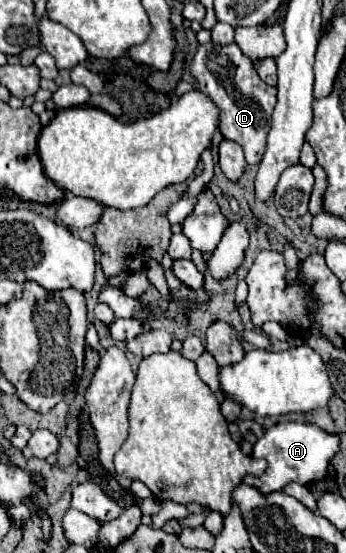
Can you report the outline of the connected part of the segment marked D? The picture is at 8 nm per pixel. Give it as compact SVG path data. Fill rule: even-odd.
M201 44L193 56L189 70L195 78L197 90L205 92L205 96L217 104L221 112L219 128L223 136L227 140L235 140L243 148L247 164L259 164L265 152L265 138L269 132L277 90L259 78L251 60L241 52L241 48L237 48L237 44Z

